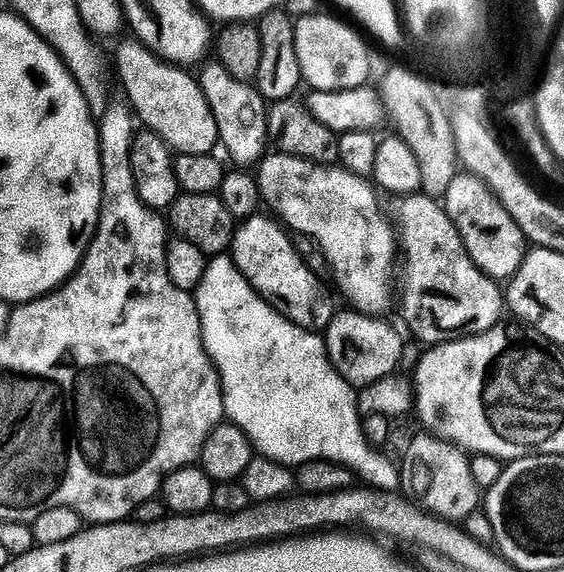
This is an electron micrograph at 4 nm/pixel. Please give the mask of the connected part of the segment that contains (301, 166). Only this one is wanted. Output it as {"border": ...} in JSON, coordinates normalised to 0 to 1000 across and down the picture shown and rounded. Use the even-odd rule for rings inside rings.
{"border":[[[495,266],[484,269],[484,276],[470,274],[457,290],[461,332],[473,358],[491,367],[495,386],[512,404],[541,409],[567,428],[596,491],[594,505],[599,514],[603,505],[622,540],[660,556],[688,552],[695,533],[706,528],[706,462],[695,456],[695,418],[706,413],[706,402],[688,390],[674,362],[668,327],[601,287],[544,283]]]}

